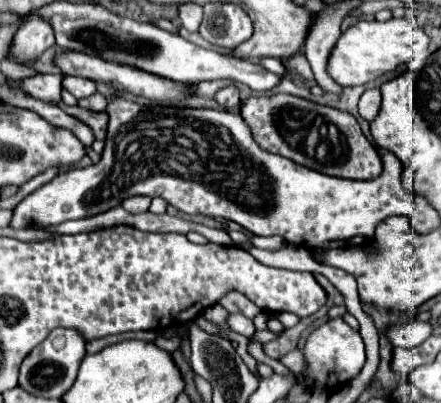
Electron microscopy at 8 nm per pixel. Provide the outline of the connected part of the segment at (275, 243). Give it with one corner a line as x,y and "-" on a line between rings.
252,236
250,238
252,244
256,248
264,248
264,250
280,250
284,246
282,236
268,236
268,238
260,238
260,236

